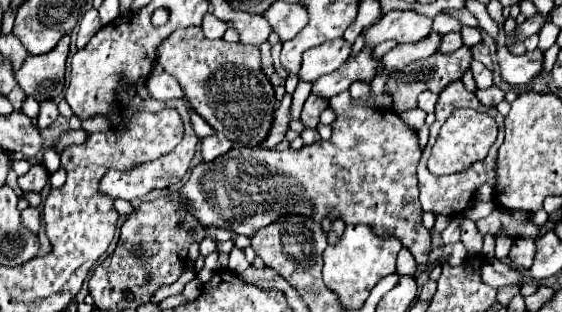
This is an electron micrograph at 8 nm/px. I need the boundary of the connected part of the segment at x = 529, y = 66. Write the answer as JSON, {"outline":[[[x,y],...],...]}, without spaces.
{"outline":[[[508,47],[498,49],[496,53],[498,65],[500,65],[500,77],[504,83],[518,87],[528,85],[534,75],[542,69],[542,51],[534,49],[528,55],[514,55]]]}

